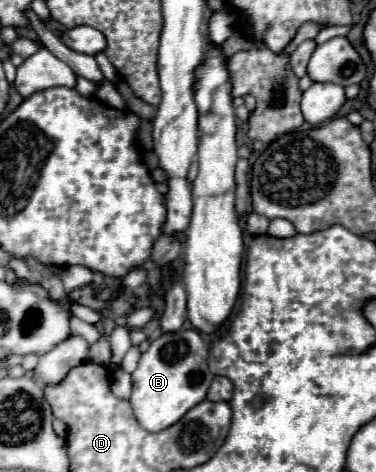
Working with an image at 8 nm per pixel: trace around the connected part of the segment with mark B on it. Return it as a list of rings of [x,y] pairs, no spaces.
[[[194,329],[164,333],[150,343],[150,349],[142,353],[138,367],[132,373],[134,389],[130,397],[134,415],[146,431],[158,433],[174,425],[188,409],[206,399],[208,387],[214,379],[214,375],[208,369],[206,357],[208,347],[202,341],[200,333]]]

